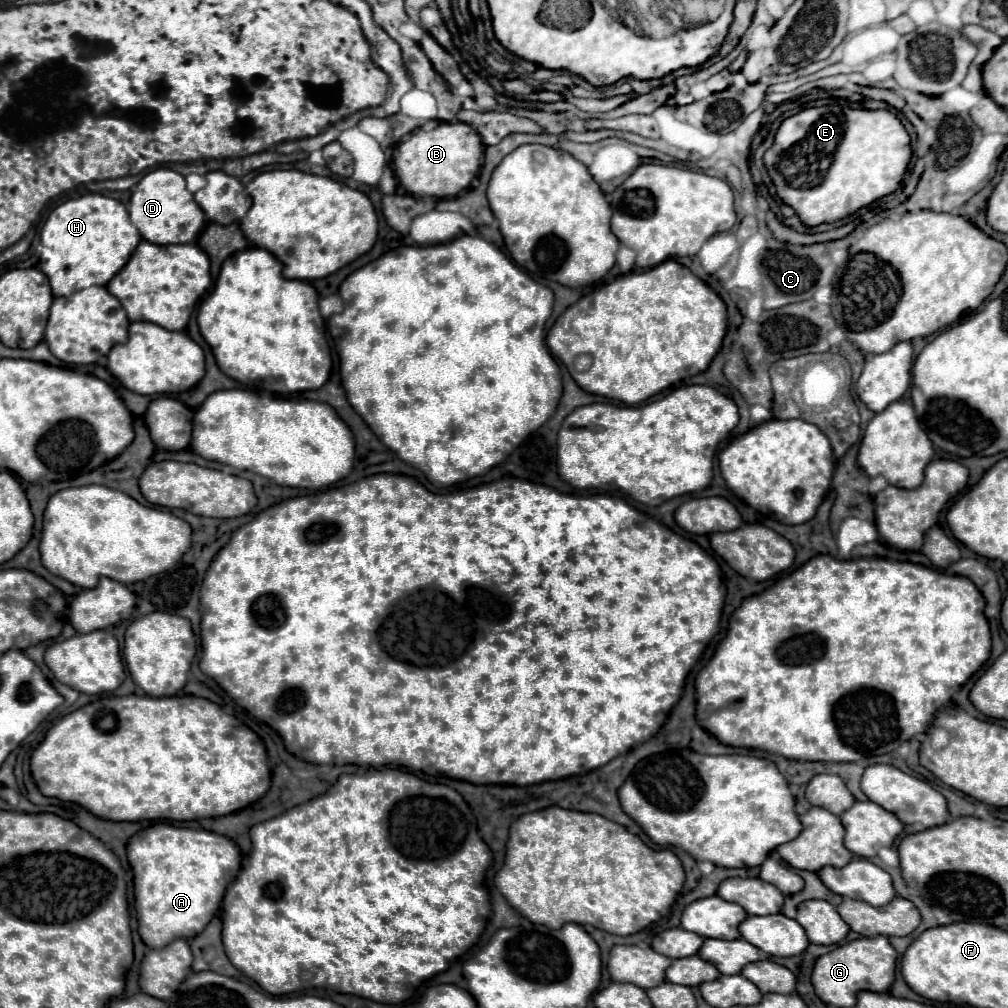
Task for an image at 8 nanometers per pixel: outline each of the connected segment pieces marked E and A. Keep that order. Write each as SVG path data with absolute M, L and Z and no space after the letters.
M828 104L822 108L806 108L786 118L776 132L774 144L764 154L764 166L782 202L792 206L806 226L818 226L822 222L836 222L870 202L892 194L906 172L910 156L910 136L892 112Z
M158 822L136 832L128 840L128 862L134 872L138 934L142 936L142 942L146 946L162 948L174 942L174 938L192 938L206 928L206 924L220 908L226 886L236 878L240 870L240 850L230 838L216 832Z

